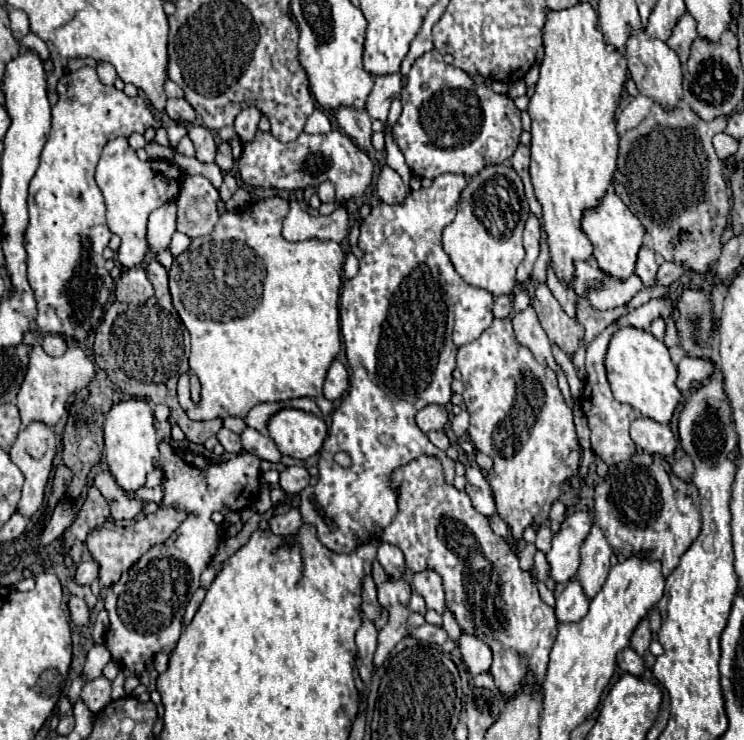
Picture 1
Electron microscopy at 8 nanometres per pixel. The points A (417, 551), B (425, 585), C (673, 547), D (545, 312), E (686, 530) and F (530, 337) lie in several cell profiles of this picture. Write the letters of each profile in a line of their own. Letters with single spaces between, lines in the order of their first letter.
A
B
C E
D
F

